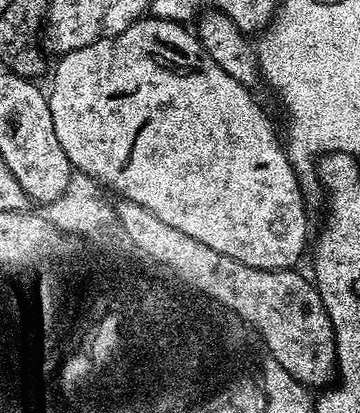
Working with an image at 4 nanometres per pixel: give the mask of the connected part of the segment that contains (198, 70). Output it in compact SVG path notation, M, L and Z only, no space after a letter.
M141 18L131 24L122 34L114 38L106 38L94 42L90 46L82 46L82 50L65 52L56 64L56 73L52 76L52 89L46 95L50 106L50 118L54 118L54 134L58 134L58 142L62 142L62 150L66 150L66 158L77 172L84 172L101 185L109 184L114 191L125 200L138 202L150 214L162 218L166 226L174 226L174 230L182 230L182 234L190 234L190 238L198 238L202 246L210 246L210 250L218 250L218 254L226 254L246 266L254 266L262 270L297 267L300 255L304 252L304 243L308 240L308 216L304 213L304 196L300 193L298 174L288 161L285 145L276 137L276 128L267 114L260 109L260 104L251 96L249 85L238 82L226 74L204 55L204 48L191 31L188 32L183 23L175 20L157 20Z

